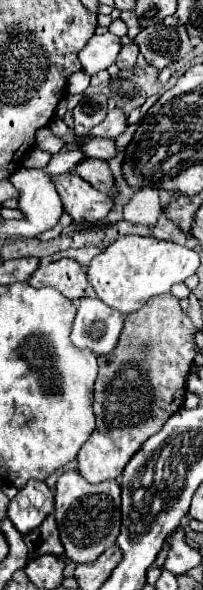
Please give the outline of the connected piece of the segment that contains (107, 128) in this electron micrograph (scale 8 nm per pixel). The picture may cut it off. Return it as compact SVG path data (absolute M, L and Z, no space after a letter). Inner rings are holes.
M113 108L107 112L105 120L101 124L97 124L87 136L95 134L95 136L103 136L103 138L117 138L127 126L127 120L125 120L125 112L121 108Z

